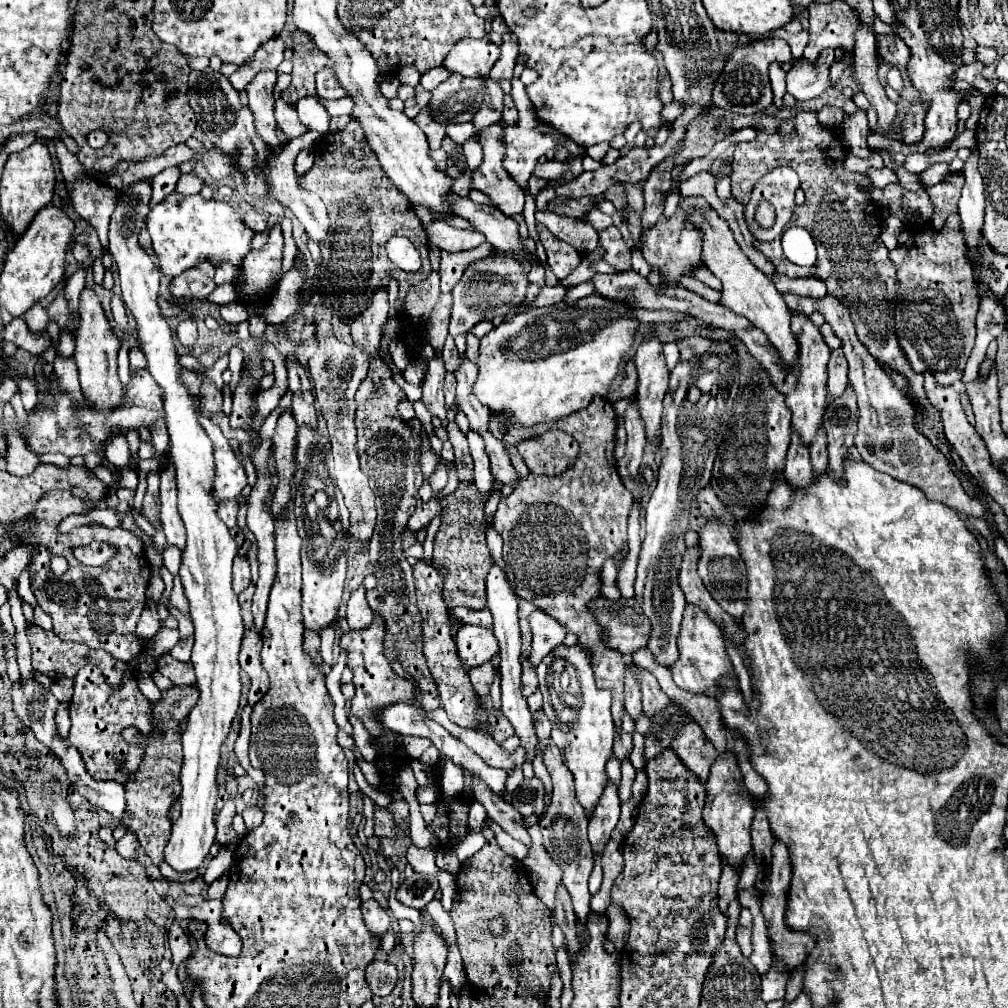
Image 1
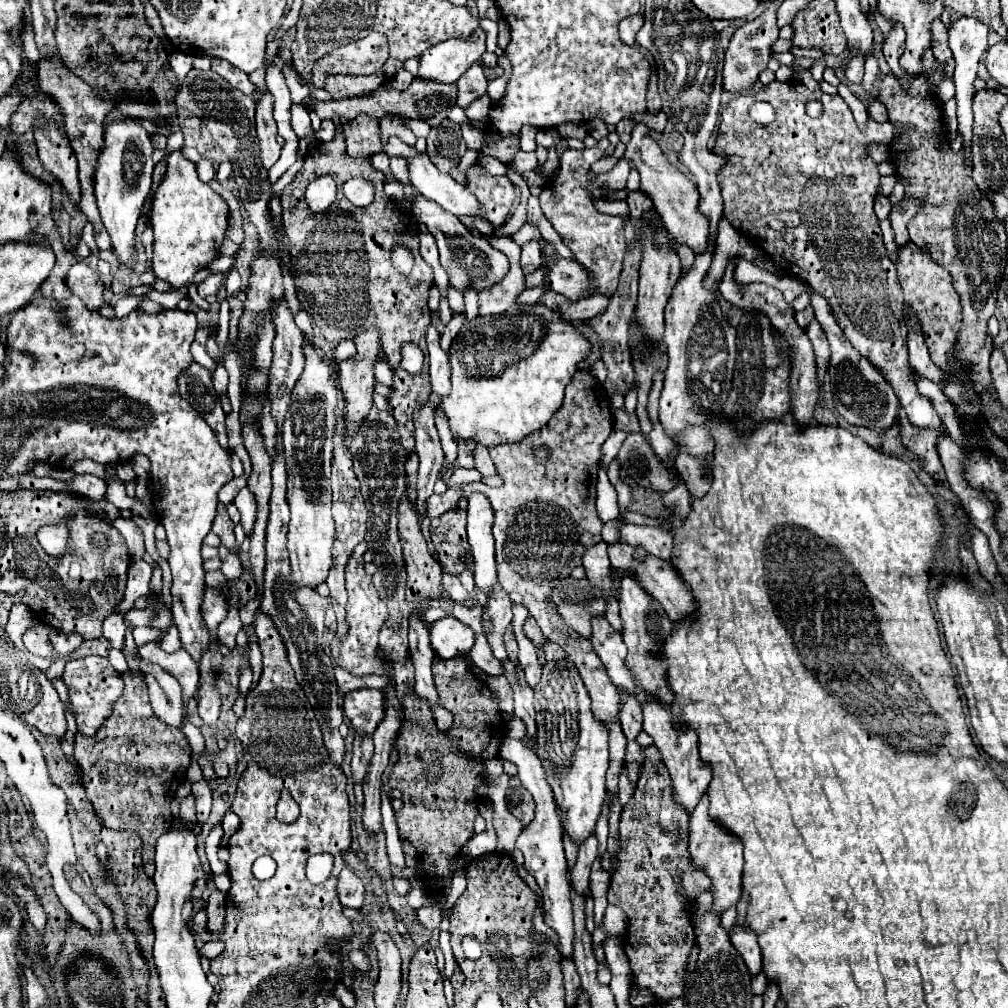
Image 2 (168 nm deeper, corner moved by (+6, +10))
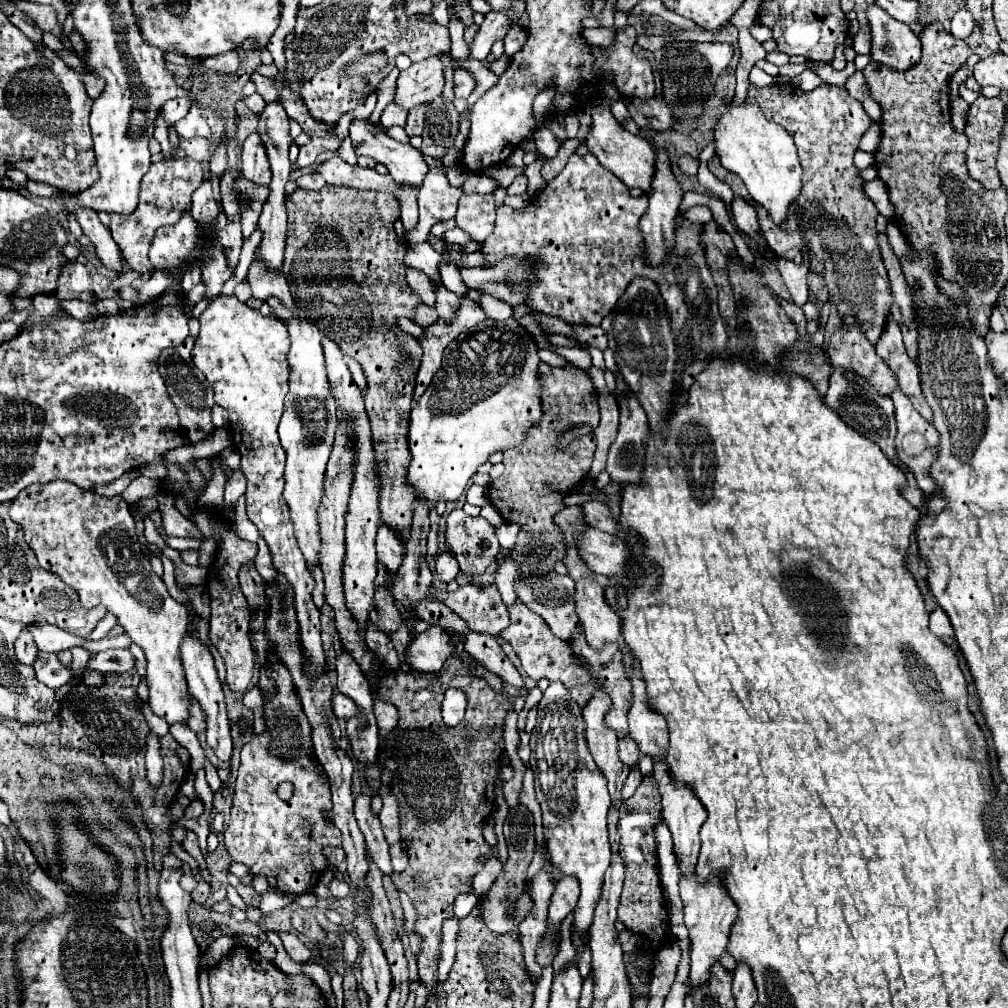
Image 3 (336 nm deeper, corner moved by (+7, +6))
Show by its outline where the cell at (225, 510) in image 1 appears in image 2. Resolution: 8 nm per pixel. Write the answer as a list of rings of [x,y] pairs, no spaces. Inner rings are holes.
[[[224,504],[218,506],[218,514],[216,514],[216,518],[214,518],[212,532],[220,536],[222,544],[224,544],[228,550],[234,548],[234,524],[232,524],[230,516],[226,514],[226,506],[224,506]]]

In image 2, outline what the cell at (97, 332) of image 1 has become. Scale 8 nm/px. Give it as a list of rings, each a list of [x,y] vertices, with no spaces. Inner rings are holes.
[[[84,260],[76,262],[68,276],[66,276],[68,288],[80,296],[80,300],[90,308],[92,312],[98,312],[106,302],[104,302],[104,284],[96,270],[92,270]]]

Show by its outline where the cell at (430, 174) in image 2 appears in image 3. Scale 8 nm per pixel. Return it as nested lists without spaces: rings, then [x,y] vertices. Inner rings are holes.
[[[363,118],[353,120],[351,126],[349,126],[349,138],[351,138],[353,146],[355,146],[357,156],[369,156],[375,162],[385,164],[395,182],[409,182],[413,186],[421,186],[421,182],[423,182],[425,174],[427,174],[427,164],[423,160],[423,154],[417,148],[409,146],[409,144],[401,144],[401,142],[389,138],[379,122],[373,124],[373,122],[363,120]]]

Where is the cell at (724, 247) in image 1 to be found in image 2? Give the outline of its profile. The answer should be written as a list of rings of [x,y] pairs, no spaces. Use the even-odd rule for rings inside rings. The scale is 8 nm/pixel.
[[[636,124],[632,130],[632,142],[626,148],[626,158],[640,172],[640,190],[650,194],[656,212],[660,214],[666,230],[678,244],[686,244],[688,248],[698,252],[706,252],[710,248],[710,228],[706,216],[698,212],[698,188],[690,182],[682,172],[678,172],[672,164],[666,162],[660,146],[650,138],[650,130],[644,124]]]

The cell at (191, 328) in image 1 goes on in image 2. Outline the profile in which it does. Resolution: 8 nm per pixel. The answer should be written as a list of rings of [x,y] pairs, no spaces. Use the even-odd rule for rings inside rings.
[[[212,274],[210,278],[206,278],[204,282],[198,284],[198,294],[200,294],[200,298],[212,296],[212,294],[218,292],[220,286],[222,286],[222,278],[220,278],[220,274]]]

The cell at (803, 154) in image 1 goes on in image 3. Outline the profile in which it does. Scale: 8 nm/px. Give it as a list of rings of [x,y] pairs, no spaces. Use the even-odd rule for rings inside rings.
[[[771,84],[771,86],[749,86],[747,102],[757,102],[765,116],[771,122],[781,124],[795,140],[801,162],[803,162],[803,188],[801,196],[791,208],[791,218],[787,232],[777,228],[767,212],[749,200],[745,194],[745,184],[737,174],[725,170],[717,156],[709,162],[709,170],[729,184],[733,194],[743,196],[755,210],[759,212],[759,224],[765,232],[769,248],[779,256],[801,264],[801,228],[795,218],[795,210],[803,208],[803,230],[809,238],[811,248],[811,272],[821,274],[827,280],[827,288],[831,298],[835,300],[837,312],[847,324],[861,324],[865,336],[871,344],[877,344],[885,318],[891,306],[891,284],[887,278],[887,270],[879,264],[879,248],[877,248],[877,230],[875,218],[879,216],[875,204],[863,192],[863,180],[859,178],[859,170],[853,164],[853,154],[859,148],[859,140],[865,130],[873,124],[867,116],[863,104],[851,98],[845,88],[839,86],[819,86],[811,92],[803,92],[793,84]]]

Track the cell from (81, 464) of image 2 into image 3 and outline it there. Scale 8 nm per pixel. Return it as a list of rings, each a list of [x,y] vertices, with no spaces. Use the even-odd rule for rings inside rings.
[[[139,476],[125,488],[123,498],[131,504],[131,502],[137,502],[137,500],[143,500],[143,498],[153,498],[153,496],[157,496],[157,492],[159,492],[159,482],[157,480]]]

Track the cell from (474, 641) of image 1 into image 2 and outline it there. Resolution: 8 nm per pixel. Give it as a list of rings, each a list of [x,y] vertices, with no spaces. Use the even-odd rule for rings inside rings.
[[[446,616],[430,626],[432,650],[442,660],[468,654],[472,650],[474,642],[476,642],[476,634],[472,632],[472,628],[462,624],[454,616]]]

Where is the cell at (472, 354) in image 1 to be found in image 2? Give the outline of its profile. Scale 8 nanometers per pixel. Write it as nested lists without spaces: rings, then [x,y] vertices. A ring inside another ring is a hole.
[[[454,288],[448,290],[448,302],[450,302],[452,316],[460,316],[460,314],[464,314],[464,296],[462,296],[462,294],[456,294]]]

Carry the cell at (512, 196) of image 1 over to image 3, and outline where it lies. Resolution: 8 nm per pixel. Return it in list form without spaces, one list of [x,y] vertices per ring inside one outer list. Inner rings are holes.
[[[493,194],[461,196],[455,222],[465,234],[469,234],[471,242],[483,242],[493,232],[495,224]]]

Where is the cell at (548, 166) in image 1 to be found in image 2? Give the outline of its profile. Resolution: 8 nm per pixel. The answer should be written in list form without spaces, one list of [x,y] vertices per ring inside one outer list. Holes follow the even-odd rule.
[[[518,152],[514,158],[514,168],[522,174],[526,170],[536,170],[538,168],[538,158],[536,152]]]

